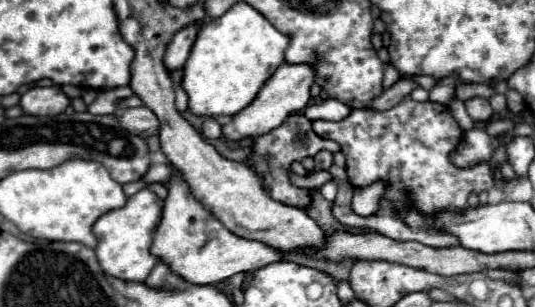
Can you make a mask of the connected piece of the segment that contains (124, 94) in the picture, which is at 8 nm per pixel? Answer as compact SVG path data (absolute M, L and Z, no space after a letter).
M119 87L119 89L111 89L111 91L99 91L99 97L89 105L89 111L93 115L109 115L115 113L119 109L119 101L131 97L131 89L129 87Z

